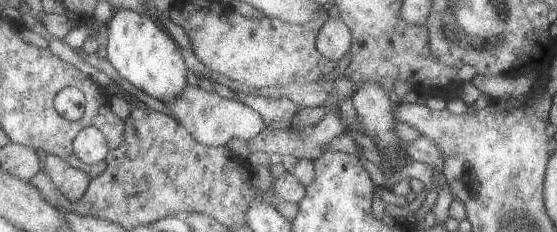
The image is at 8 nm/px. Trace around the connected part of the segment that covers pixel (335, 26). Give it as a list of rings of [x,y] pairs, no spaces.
[[[331,18],[319,36],[319,48],[332,60],[340,62],[351,52],[354,35],[351,26],[342,18]]]

